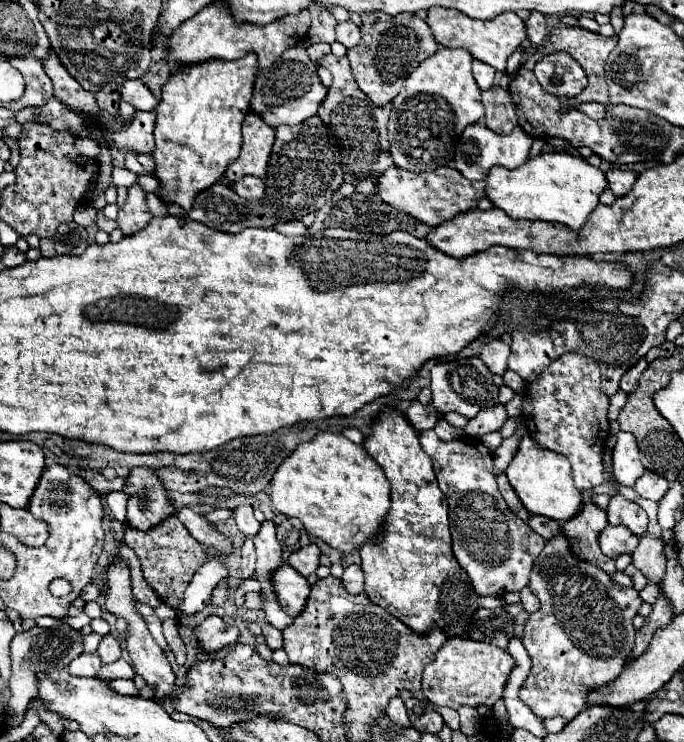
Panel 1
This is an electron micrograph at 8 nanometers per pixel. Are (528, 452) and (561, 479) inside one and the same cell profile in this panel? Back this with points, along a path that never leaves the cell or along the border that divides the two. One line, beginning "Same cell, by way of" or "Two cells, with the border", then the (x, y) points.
Same cell, by way of (540, 468)

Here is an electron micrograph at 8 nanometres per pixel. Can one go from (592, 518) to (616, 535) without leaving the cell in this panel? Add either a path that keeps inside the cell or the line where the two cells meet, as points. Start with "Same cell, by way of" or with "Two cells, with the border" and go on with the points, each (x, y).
Two cells, with the border (608, 524), (601, 530), (598, 541), (603, 554), (615, 559)

